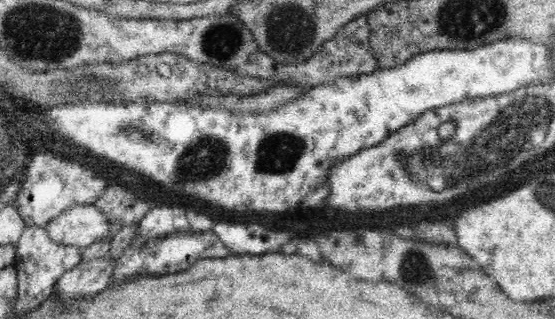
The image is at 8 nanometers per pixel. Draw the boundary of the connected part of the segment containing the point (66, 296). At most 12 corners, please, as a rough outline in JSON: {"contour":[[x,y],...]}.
{"contour":[[116,260],[81,261],[57,279],[65,303],[109,287]]}

